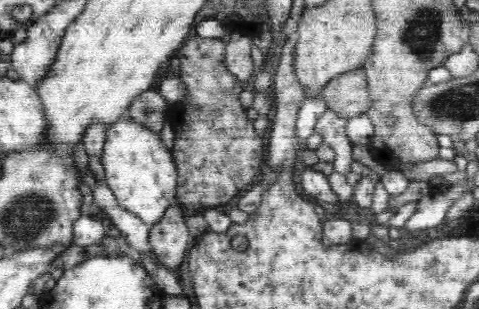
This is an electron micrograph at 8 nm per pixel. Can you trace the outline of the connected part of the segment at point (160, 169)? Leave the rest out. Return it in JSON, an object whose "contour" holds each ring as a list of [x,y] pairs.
{"contour":[[[121,119],[116,123],[112,123],[108,129],[103,144],[101,161],[104,167],[105,180],[116,195],[120,206],[134,213],[150,226],[160,223],[171,201],[176,197],[177,186],[177,176],[171,151],[166,149],[161,139],[156,137],[156,135],[150,134],[150,131],[140,124],[136,125],[128,119]]]}

